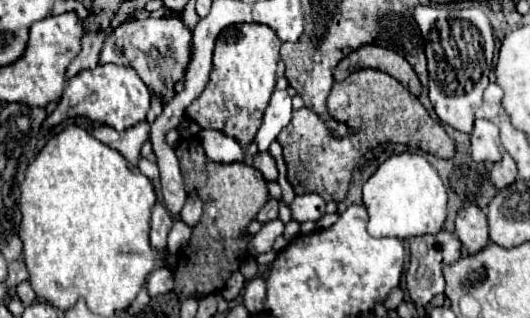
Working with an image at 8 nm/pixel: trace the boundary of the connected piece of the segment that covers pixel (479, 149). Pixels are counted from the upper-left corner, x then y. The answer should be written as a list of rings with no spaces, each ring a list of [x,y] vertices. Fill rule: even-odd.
[[[477,119],[471,133],[471,157],[481,163],[495,163],[503,157],[499,127],[487,119]]]

